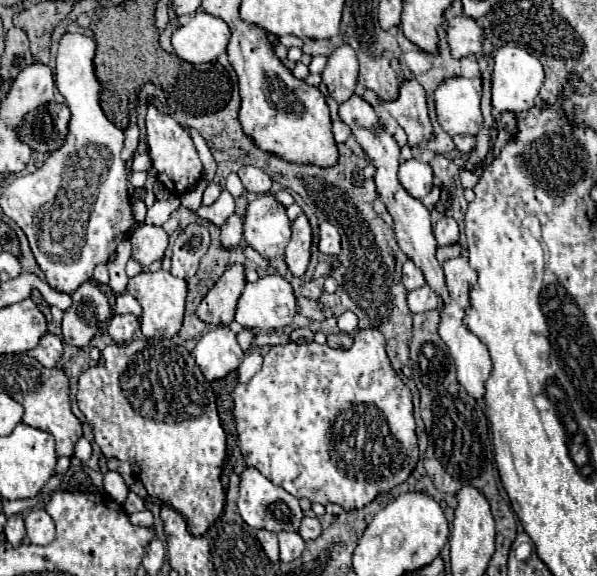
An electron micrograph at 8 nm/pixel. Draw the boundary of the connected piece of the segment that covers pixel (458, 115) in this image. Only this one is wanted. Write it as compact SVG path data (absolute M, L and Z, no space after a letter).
M451 77L439 83L433 93L437 123L445 133L475 135L483 123L479 101L481 101L481 79L473 77Z

